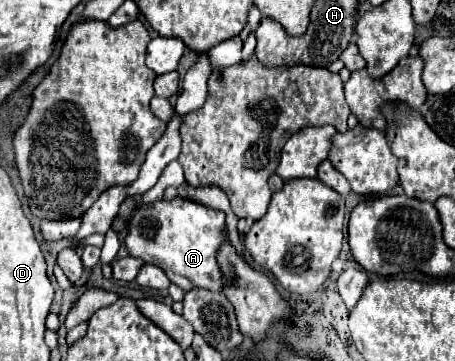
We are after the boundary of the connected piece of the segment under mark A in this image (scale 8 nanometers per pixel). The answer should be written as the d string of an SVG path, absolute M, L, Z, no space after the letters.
M179 196L171 202L162 199L154 204L137 204L127 220L125 248L129 256L159 266L167 278L183 290L199 286L215 292L225 286L225 278L215 260L217 248L223 240L223 228L225 214L221 210Z

